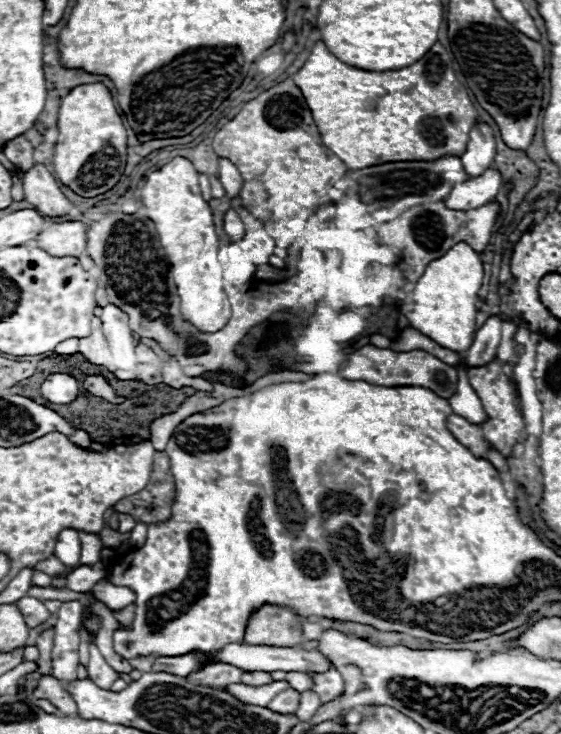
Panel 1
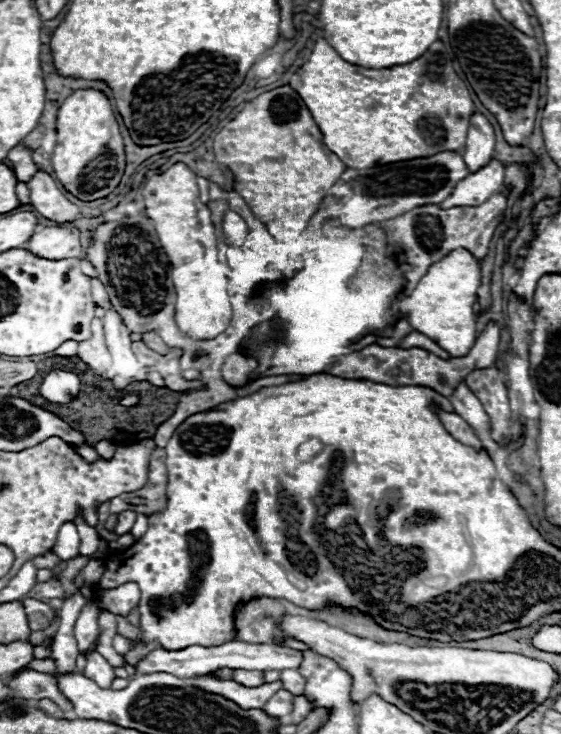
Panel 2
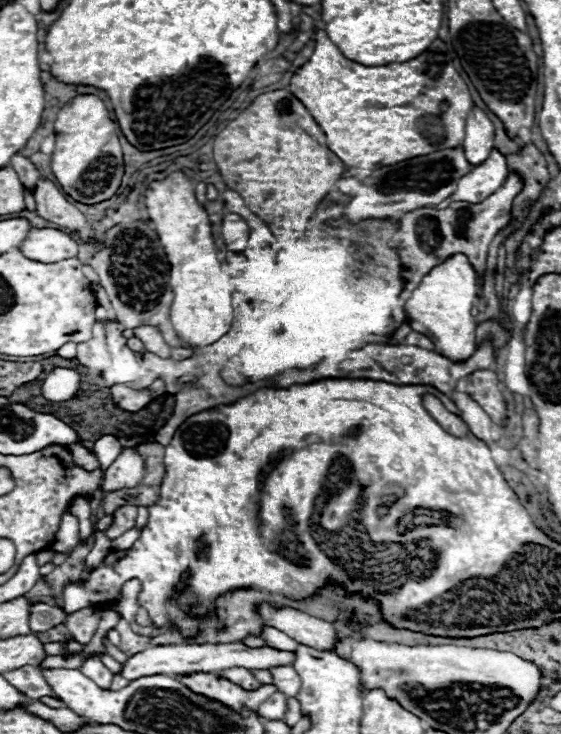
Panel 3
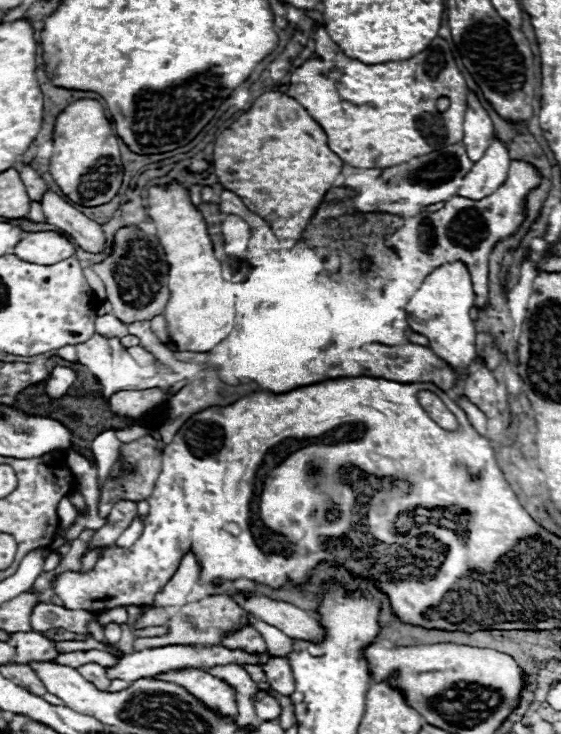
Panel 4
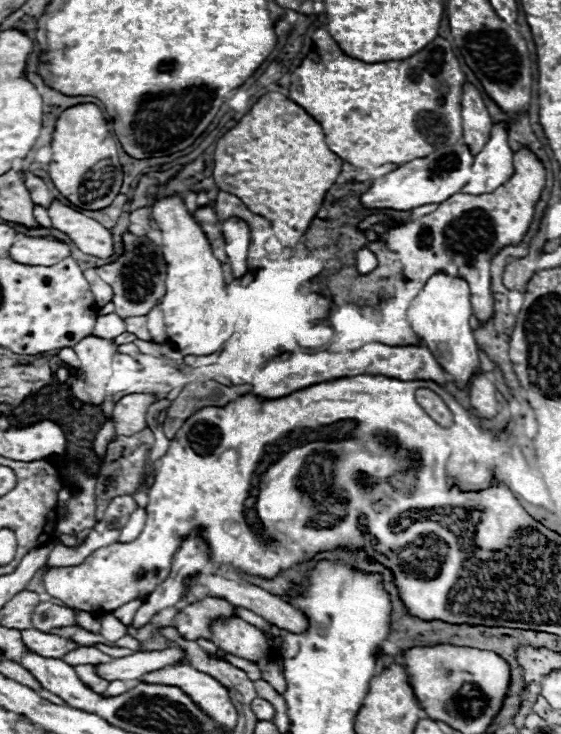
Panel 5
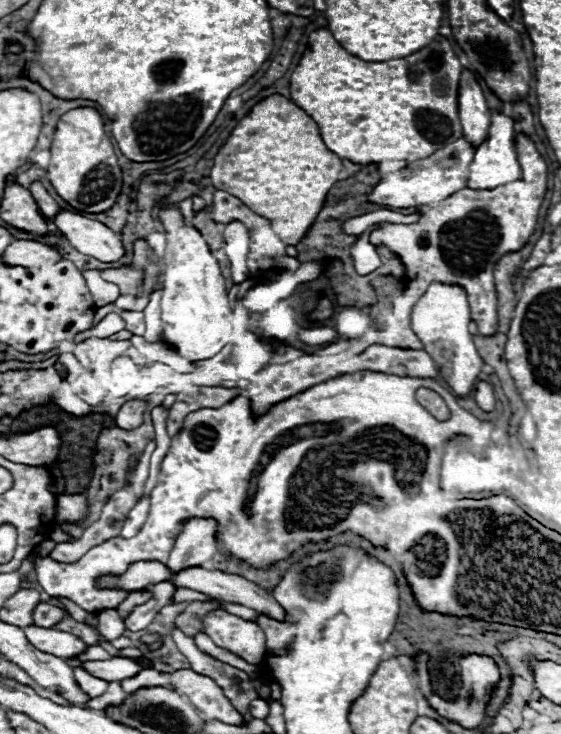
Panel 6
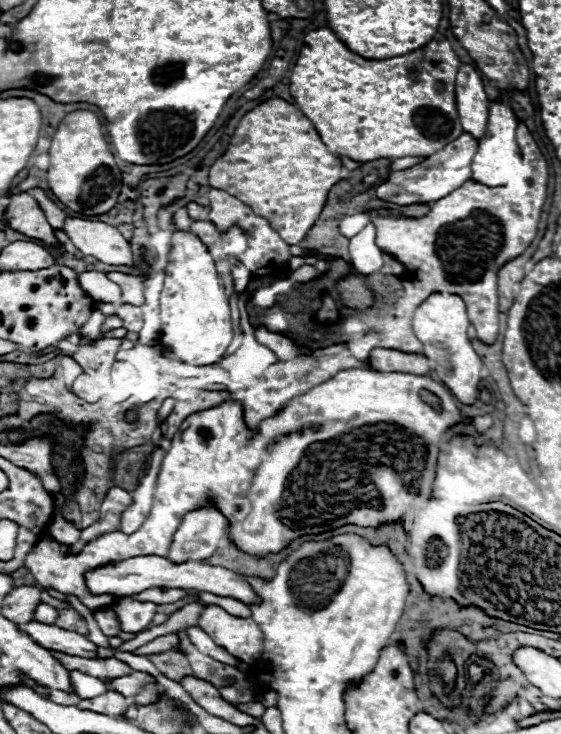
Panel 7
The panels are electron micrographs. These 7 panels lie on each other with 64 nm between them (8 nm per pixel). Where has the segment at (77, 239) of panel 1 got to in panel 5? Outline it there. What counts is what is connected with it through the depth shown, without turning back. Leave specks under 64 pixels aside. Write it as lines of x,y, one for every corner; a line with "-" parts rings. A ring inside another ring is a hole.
18,236
10,248
10,258
28,266
52,266
70,256
70,246
56,238
44,236

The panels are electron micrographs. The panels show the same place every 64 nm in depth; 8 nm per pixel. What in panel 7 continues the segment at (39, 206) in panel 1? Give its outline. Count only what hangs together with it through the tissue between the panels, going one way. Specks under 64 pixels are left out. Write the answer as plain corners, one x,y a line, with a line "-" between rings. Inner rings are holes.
68,216
62,230
84,256
94,256
104,264
134,266
128,240
112,226

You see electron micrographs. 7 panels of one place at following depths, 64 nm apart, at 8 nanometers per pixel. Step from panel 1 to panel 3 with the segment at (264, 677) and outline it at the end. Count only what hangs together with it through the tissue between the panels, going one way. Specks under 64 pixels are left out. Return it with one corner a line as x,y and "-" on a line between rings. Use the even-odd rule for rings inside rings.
220,670
218,674
220,674
222,678
234,682
234,684
238,684
238,686
242,686
244,690
256,690
256,688
262,686
262,684
254,678
254,674
252,674
250,670

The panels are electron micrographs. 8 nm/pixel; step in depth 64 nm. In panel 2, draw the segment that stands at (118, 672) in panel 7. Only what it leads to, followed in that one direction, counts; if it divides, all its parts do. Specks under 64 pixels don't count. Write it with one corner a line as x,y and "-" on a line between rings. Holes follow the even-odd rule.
226,642
222,646
190,646
178,652
166,652
166,650
152,650
138,666
138,674
152,674
152,672
168,672
178,678
196,678
202,674
210,674
218,668
234,668
234,670
298,670
304,656
300,650
292,650
286,646
274,646
274,644
246,644
246,642

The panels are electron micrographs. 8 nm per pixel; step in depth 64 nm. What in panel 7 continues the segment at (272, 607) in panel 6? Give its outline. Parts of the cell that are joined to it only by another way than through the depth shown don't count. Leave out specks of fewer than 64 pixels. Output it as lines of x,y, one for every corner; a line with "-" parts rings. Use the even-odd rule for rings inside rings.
138,556
138,558
128,558
118,564
108,564
100,566
94,572
86,574
86,586
92,594
116,594
116,596
132,596
140,594
148,588
184,588
184,590
198,590
198,592
210,592
216,596
226,596
226,598
236,598
244,602
246,606
260,602
258,594
254,594
254,588
242,578
240,574
218,568
218,566
208,566
202,562
186,562
186,564
172,564
168,558
162,556

